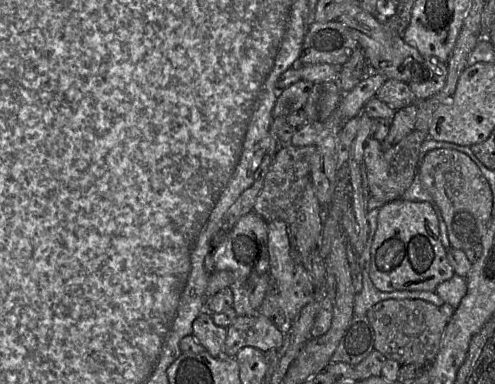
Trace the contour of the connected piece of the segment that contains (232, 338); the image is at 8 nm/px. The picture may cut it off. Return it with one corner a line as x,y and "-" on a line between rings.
259,312
248,316
238,316
227,327
223,355
236,357
244,347
255,347
264,353
269,353
281,348
284,338
284,330

